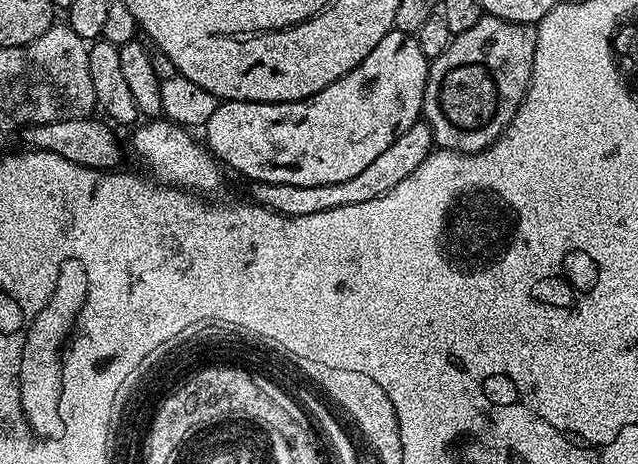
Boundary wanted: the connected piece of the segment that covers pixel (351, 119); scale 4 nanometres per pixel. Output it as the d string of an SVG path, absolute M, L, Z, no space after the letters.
M393 28L388 35L384 35L384 39L380 39L376 43L376 47L372 47L368 51L368 55L362 57L362 61L358 65L352 67L352 71L348 71L340 79L330 81L328 87L324 87L308 99L303 101L222 101L216 107L216 111L212 111L212 119L208 119L208 123L204 127L204 134L206 133L204 141L210 152L227 170L229 170L228 168L235 169L240 176L250 177L251 182L294 184L296 187L320 187L321 184L341 183L346 179L351 179L352 176L359 175L364 167L375 162L378 155L383 154L388 147L392 147L392 143L396 143L396 139L400 135L404 135L404 131L408 131L408 127L415 125L422 117L422 100L426 90L427 72L428 62L424 51L420 51L417 36Z

